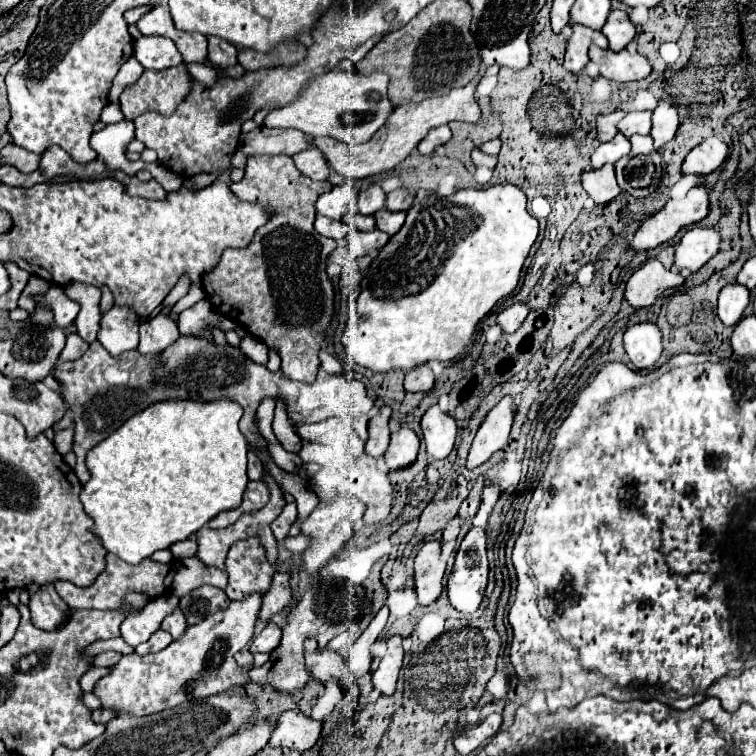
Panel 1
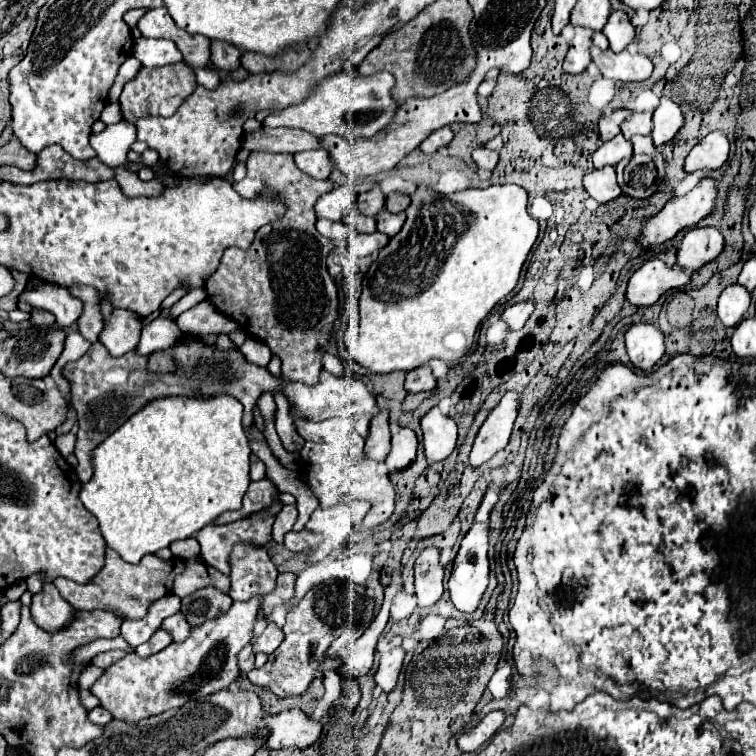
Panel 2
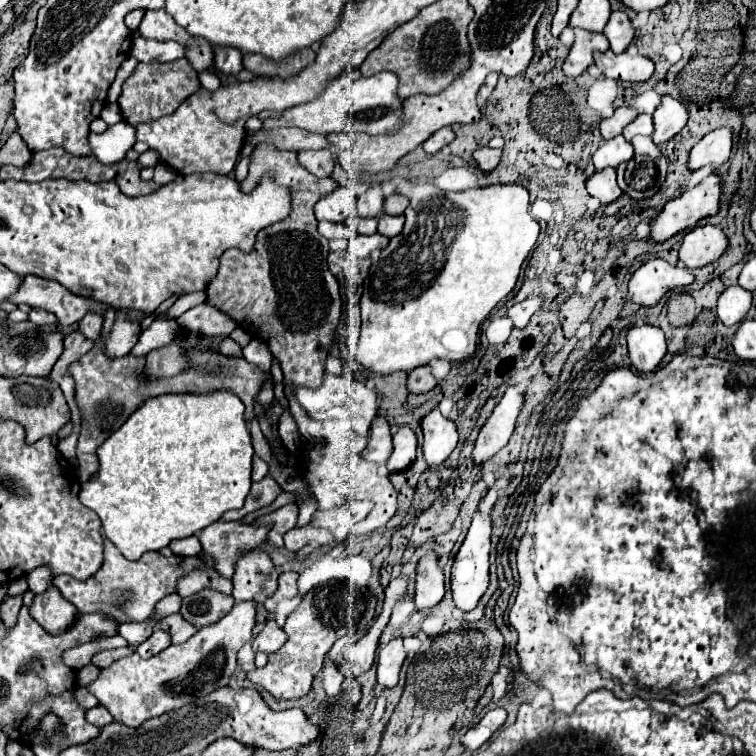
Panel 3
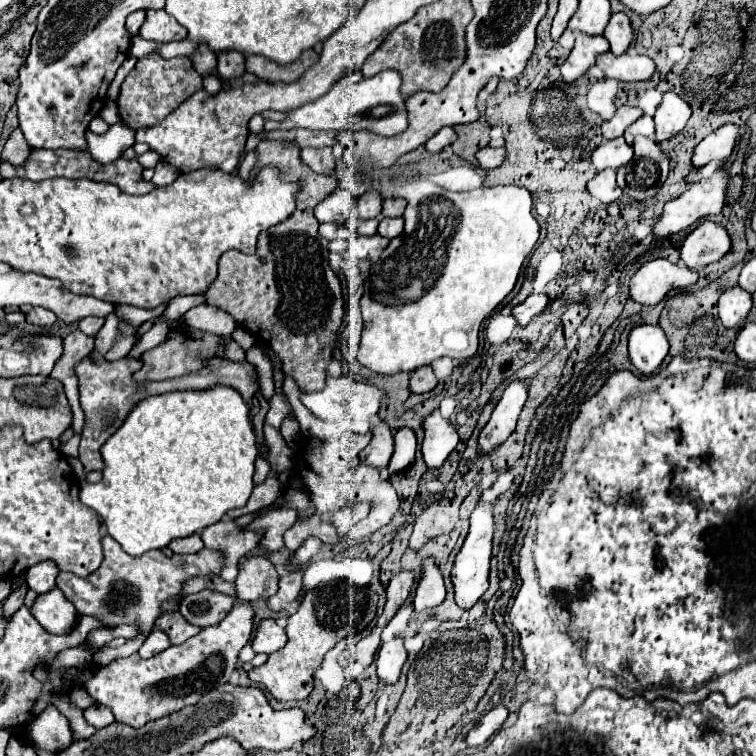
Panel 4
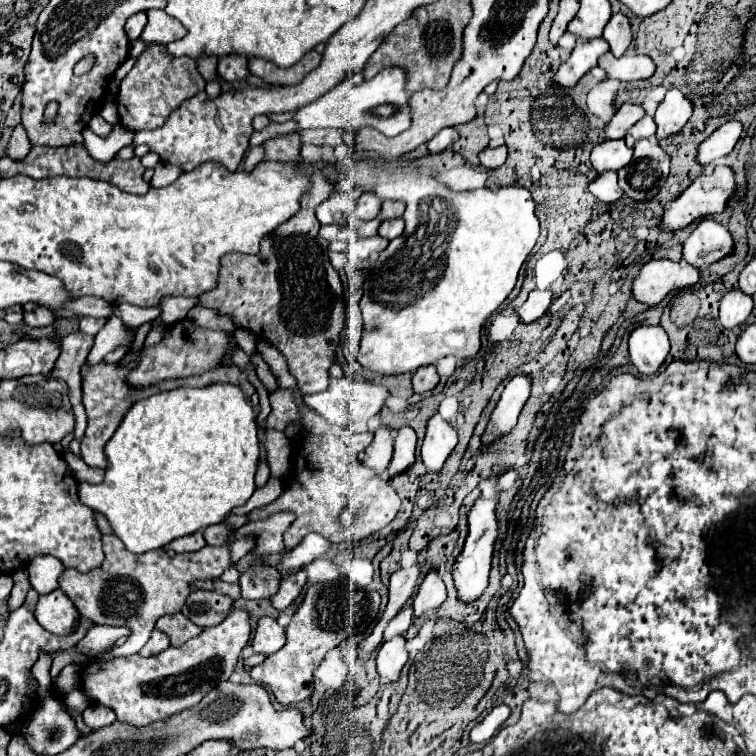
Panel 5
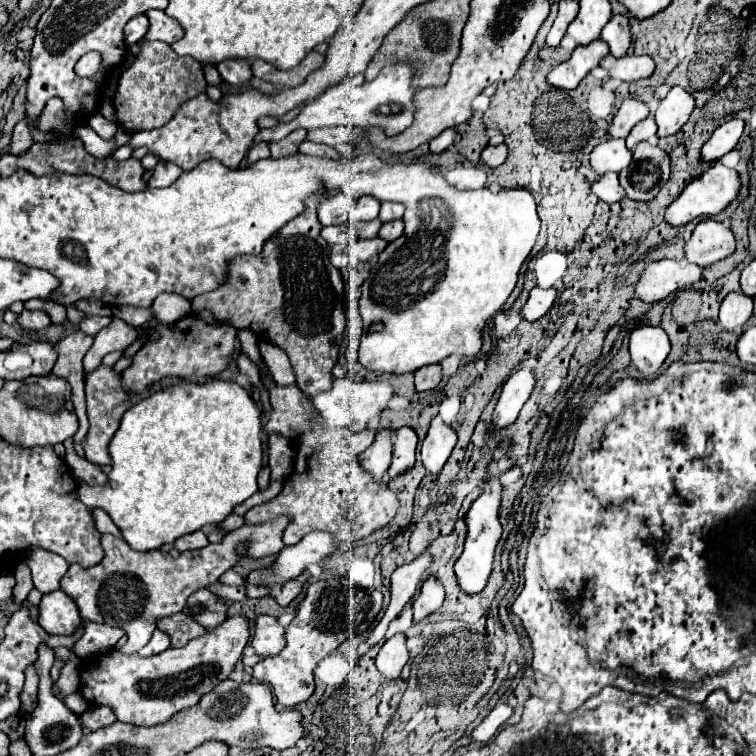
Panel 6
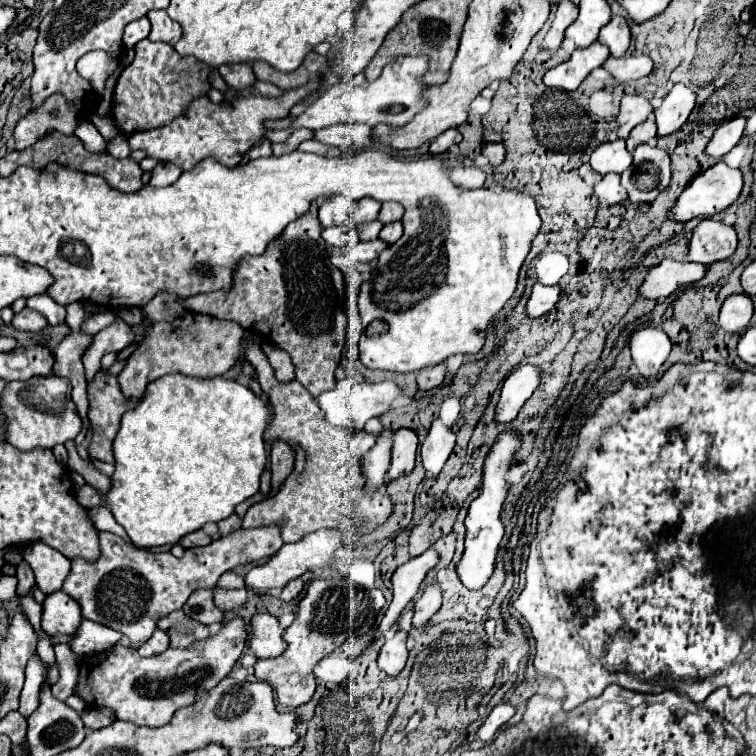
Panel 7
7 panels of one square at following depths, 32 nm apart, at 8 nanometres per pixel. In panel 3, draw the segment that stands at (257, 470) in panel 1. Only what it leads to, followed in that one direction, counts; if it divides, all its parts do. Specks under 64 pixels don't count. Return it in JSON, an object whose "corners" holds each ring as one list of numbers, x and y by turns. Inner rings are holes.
{"corners":[[258,456,253,457,252,462,252,474,251,478,253,482,259,482,268,475,268,464,264,462]]}

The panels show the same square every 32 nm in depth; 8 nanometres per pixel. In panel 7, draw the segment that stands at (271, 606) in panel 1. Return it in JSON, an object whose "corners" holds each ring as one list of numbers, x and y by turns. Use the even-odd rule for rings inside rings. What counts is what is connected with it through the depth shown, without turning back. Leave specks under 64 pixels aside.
{"corners":[[306,572,304,576,298,576,298,578,294,578,294,580,290,580,284,588,282,588,282,594,280,594,280,600,282,602,290,602,290,600,294,600,300,592,302,592,302,588,304,588,304,584,308,582,312,578,312,572]]}

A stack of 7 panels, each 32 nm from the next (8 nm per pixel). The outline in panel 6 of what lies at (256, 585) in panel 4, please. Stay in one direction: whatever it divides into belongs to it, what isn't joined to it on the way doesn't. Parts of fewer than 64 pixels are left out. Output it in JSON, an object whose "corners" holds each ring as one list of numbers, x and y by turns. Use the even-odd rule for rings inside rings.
{"corners":[[244,578,244,590,246,590,246,598,262,598,272,594,270,586,254,586,254,584,248,584,246,578]]}

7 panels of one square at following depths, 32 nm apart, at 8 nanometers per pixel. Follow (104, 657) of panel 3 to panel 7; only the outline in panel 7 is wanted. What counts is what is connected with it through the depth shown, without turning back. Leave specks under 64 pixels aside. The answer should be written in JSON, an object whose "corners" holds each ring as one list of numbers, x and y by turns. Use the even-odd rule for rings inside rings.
{"corners":[[276,524,264,528,240,528,204,548,186,550,182,558,174,558,170,552,138,550,120,536,100,532,100,560,74,560,62,590,80,604,86,620,100,622,122,632,130,640,128,648,138,650,156,630,156,622,170,612,182,610,194,590,214,588,224,572,264,556,274,556,282,544,280,526]]}

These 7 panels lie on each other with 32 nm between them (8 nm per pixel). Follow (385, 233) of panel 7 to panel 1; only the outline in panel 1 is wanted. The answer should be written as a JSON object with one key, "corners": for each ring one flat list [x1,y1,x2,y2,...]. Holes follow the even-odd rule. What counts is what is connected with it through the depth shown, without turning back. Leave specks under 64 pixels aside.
{"corners":[[382,208,380,212,374,214,374,218,376,218,376,228,378,230,394,236,402,228,406,212,388,212,386,208]]}

